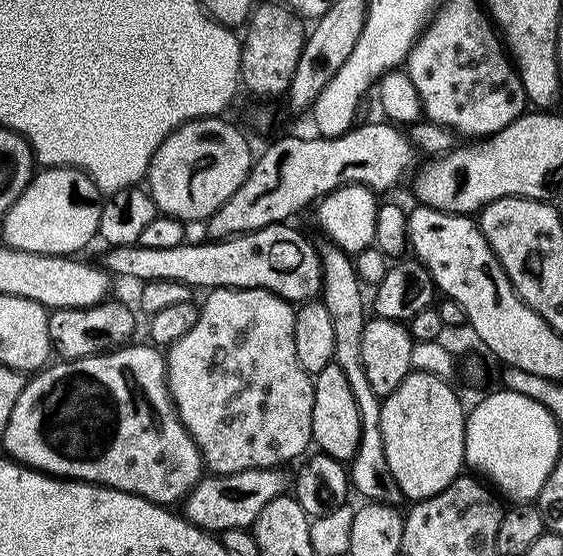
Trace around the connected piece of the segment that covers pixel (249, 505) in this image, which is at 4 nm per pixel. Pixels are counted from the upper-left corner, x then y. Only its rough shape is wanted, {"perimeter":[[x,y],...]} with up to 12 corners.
{"perimeter":[[278,468],[203,475],[184,515],[206,532],[250,528],[288,488]]}

